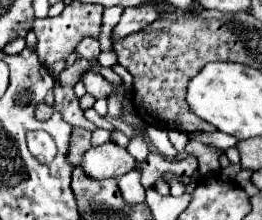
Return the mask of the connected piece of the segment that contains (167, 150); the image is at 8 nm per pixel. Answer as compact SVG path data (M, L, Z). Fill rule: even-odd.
M151 126L151 128L147 128L147 138L153 142L153 146L155 146L155 148L165 156L165 158L173 160L173 158L177 156L177 150L175 150L173 144L169 142L165 130L159 130L159 128Z

